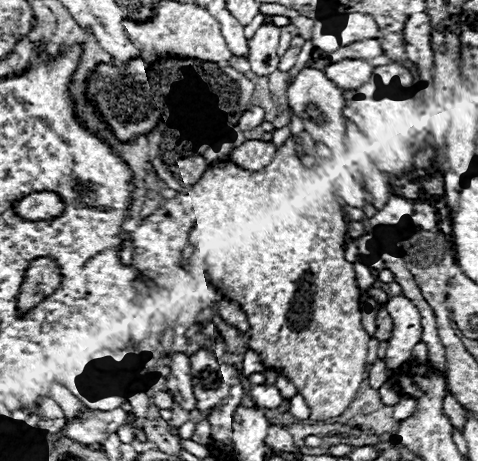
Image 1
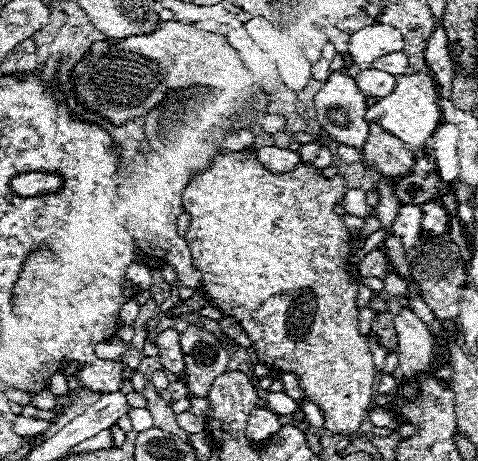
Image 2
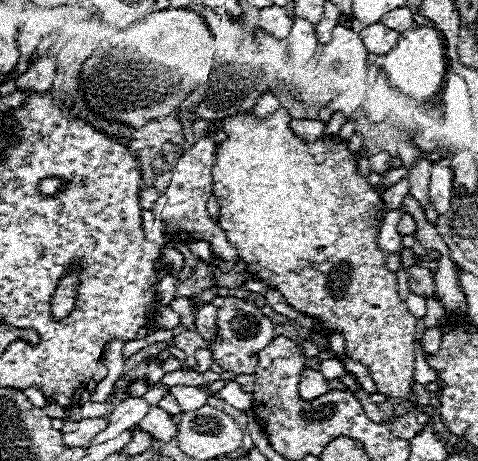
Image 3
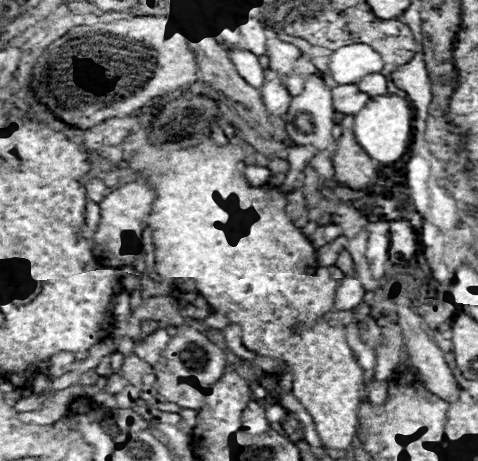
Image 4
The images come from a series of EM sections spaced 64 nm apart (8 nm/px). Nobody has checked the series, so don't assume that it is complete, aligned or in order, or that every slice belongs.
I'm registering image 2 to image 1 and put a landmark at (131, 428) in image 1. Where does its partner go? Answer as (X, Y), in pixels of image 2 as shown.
(133, 414)

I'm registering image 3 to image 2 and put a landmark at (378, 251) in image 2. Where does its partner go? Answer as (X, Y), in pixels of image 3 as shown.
(411, 212)

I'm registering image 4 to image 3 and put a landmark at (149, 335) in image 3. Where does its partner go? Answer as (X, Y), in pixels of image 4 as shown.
(98, 355)

